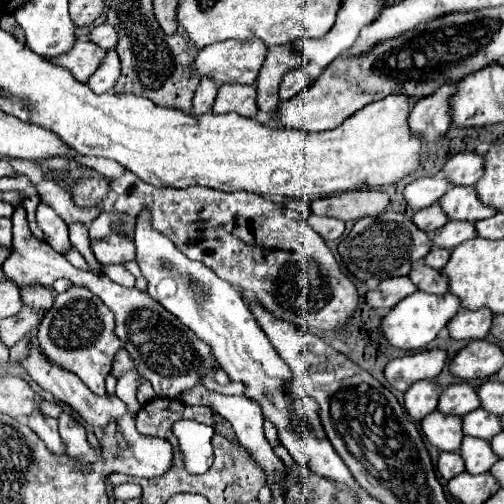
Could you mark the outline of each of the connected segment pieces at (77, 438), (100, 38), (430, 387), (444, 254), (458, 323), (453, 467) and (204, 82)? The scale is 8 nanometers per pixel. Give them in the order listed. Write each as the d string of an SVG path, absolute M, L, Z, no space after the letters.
M62 413L58 417L58 423L60 423L60 437L62 437L62 441L66 445L66 453L70 457L76 457L84 463L98 461L98 457L96 457L98 453L86 441L86 429L82 427L82 423L78 423L68 413Z
M98 25L98 27L94 27L90 31L88 37L90 37L92 43L96 43L98 47L102 47L104 51L116 47L116 41L118 41L116 31L112 31L112 25Z
M424 379L420 383L414 383L406 393L404 393L404 407L408 415L416 421L424 419L428 413L432 413L438 407L440 399L440 385L432 379Z
M434 247L428 255L426 255L426 265L430 265L430 267L434 267L434 269L442 269L446 263L448 263L448 259L450 259L450 249L442 249L442 247Z
M482 307L478 311L466 311L462 309L450 323L448 331L452 339L484 339L490 333L494 313L488 307Z
M440 453L440 459L438 459L438 471L444 479L452 479L454 475L462 473L464 471L464 459L460 457L460 453Z
M200 79L200 85L194 93L194 101L192 101L192 115L200 117L204 113L210 111L214 99L216 99L216 91L218 91L218 85L214 81L208 81L208 79Z

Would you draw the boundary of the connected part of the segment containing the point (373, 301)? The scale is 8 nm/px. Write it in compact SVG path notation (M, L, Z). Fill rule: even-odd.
M390 277L380 281L374 291L368 291L366 301L374 309L392 309L404 297L418 291L418 287L410 281L410 277Z

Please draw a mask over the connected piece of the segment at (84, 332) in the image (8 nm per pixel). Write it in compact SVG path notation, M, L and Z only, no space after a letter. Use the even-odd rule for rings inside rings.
M70 287L68 291L60 293L54 299L54 305L48 309L48 313L44 315L44 319L38 327L38 345L40 345L44 355L52 357L52 361L56 365L62 365L64 369L76 373L96 395L106 395L104 379L110 373L114 353L120 349L120 339L114 333L114 313L96 295L92 295L88 289Z

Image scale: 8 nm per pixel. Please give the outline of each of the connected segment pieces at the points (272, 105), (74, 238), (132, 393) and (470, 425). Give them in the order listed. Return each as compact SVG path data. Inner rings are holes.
M276 47L276 53L268 53L266 61L258 73L256 79L256 105L264 113L276 113L280 105L278 97L278 87L280 87L280 77L286 71L292 71L300 67L300 57L292 57L290 53L280 53L280 47Z
M72 223L72 225L68 225L68 229L70 229L70 243L82 253L82 257L86 259L86 263L90 265L90 269L96 271L96 273L104 273L102 271L102 263L94 257L92 249L90 249L88 229L84 225L80 225L80 223Z
M136 369L124 373L120 379L118 379L118 385L116 385L116 397L122 399L128 407L128 413L136 415L140 411L140 403L136 399L136 381L140 379L140 375L136 373Z
M482 407L464 415L464 435L472 435L472 437L478 437L478 439L490 441L500 431L502 431L500 417L494 415L494 413L488 413Z

